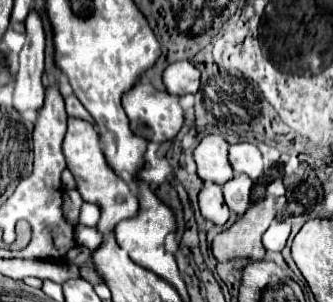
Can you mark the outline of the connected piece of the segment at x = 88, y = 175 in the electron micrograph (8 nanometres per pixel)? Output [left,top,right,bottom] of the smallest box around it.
[63,118,139,230]

